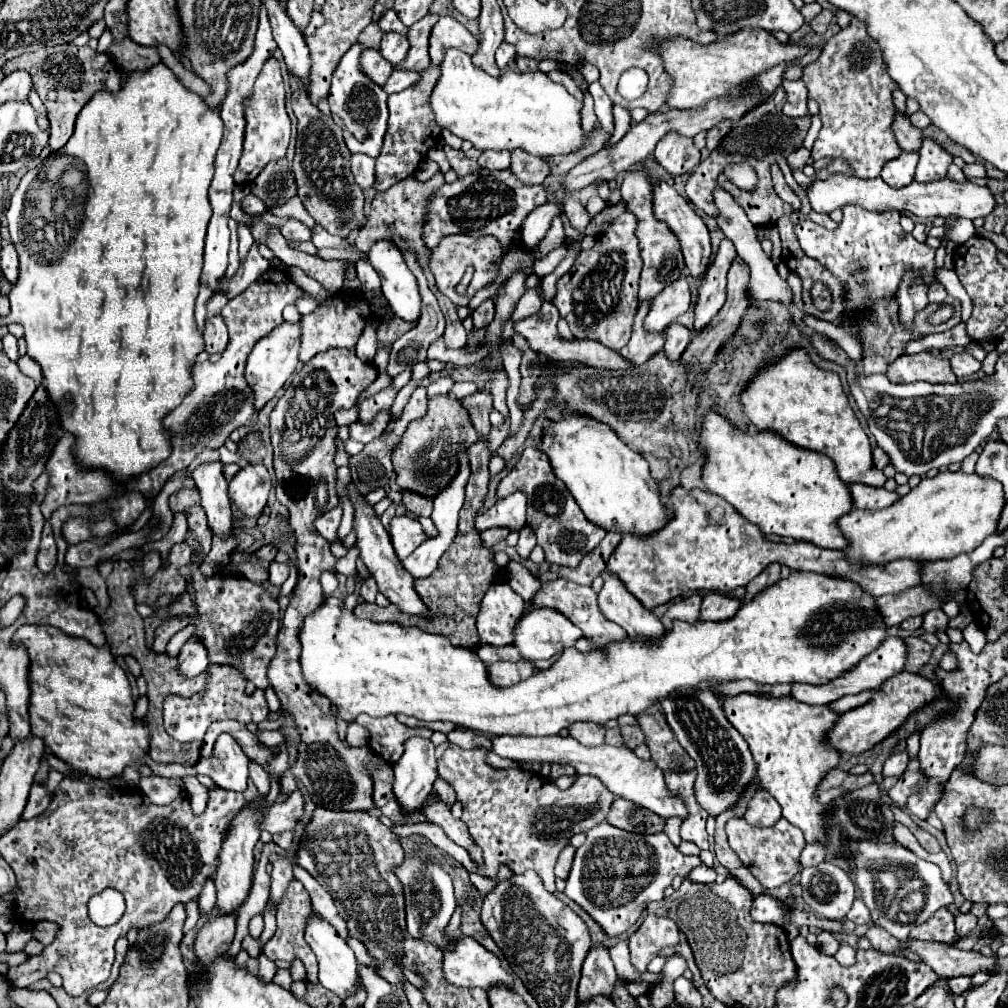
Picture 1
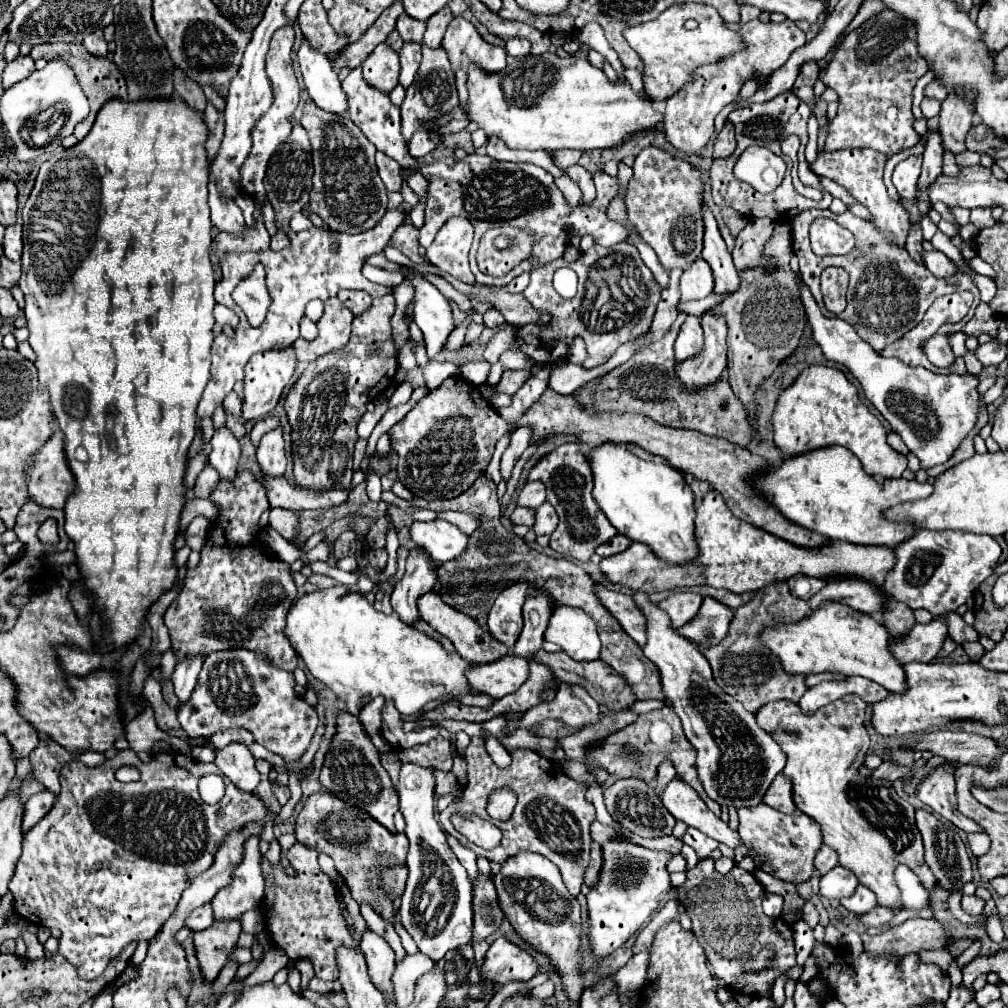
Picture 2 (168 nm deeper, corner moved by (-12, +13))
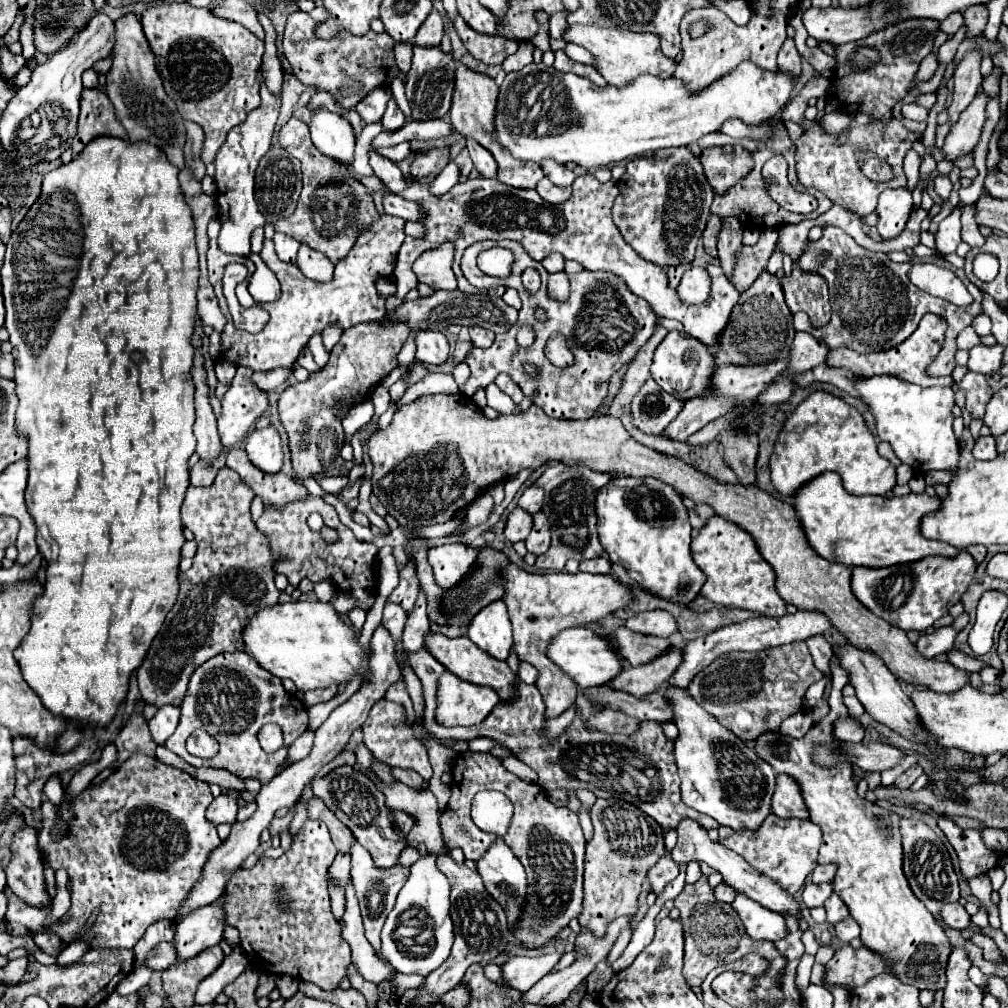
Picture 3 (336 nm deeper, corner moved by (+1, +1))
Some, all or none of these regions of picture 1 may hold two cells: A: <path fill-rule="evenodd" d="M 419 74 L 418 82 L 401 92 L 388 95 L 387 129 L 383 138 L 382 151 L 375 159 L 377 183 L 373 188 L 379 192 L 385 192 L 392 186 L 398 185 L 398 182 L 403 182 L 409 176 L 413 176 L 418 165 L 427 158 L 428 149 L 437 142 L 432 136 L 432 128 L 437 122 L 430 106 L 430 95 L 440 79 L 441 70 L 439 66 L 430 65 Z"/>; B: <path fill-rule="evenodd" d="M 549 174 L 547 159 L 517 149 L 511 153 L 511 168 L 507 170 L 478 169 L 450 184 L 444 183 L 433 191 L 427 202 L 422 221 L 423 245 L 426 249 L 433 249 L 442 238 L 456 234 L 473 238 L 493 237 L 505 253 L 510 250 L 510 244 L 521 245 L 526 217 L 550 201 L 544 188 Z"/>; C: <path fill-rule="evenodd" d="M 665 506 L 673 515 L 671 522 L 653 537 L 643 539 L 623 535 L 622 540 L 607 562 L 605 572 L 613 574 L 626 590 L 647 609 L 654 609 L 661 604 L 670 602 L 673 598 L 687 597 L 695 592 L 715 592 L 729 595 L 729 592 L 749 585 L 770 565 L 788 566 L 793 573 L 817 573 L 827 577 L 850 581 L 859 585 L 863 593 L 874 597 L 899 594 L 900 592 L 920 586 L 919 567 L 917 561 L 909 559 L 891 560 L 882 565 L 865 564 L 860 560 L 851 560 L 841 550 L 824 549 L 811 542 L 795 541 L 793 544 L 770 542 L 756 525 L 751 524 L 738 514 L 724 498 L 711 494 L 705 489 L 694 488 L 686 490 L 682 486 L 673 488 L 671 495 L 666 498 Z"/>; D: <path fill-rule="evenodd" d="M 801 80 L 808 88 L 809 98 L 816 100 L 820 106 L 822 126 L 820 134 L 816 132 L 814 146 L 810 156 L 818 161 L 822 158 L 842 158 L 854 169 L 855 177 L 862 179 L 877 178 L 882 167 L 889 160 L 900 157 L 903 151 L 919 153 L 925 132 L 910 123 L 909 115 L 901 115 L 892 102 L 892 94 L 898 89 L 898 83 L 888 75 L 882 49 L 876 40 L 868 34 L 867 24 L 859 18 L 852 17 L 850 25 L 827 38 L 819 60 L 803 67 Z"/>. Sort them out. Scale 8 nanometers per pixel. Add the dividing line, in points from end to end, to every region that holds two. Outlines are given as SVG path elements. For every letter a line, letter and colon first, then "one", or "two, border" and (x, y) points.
A: one
B: two, border (509, 168), (518, 178), (526, 183), (545, 184)
C: one
D: two, border (896, 110), (892, 122), (892, 132), (898, 145), (903, 150)

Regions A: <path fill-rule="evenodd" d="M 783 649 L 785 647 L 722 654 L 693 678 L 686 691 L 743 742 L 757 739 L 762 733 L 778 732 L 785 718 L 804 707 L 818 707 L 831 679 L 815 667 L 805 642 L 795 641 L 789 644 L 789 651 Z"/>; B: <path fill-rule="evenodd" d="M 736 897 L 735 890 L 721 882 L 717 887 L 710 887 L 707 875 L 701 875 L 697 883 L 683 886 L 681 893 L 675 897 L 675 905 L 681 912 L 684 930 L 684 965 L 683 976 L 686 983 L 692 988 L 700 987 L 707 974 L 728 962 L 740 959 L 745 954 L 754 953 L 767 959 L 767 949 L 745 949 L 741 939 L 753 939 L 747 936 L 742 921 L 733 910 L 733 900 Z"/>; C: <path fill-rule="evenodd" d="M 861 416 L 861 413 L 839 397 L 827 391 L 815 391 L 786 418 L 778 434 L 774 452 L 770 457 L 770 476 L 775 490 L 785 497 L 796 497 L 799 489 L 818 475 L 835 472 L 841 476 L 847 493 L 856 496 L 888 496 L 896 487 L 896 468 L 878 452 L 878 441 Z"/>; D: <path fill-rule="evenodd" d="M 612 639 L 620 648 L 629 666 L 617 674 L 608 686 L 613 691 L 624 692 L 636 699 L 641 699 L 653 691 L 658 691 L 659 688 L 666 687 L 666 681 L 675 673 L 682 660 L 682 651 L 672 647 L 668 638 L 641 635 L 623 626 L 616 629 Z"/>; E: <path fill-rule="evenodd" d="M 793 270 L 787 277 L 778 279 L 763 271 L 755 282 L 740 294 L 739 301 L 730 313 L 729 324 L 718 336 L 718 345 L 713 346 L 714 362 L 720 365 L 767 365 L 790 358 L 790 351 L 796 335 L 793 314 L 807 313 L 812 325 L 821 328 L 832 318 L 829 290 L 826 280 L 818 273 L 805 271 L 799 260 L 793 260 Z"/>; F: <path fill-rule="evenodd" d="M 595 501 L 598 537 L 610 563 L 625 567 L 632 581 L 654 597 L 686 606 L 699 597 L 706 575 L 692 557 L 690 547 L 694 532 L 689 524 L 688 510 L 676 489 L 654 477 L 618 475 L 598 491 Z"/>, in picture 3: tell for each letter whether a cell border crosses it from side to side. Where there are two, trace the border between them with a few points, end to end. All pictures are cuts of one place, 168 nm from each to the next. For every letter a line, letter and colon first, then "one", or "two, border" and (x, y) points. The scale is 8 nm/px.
A: two, border (824, 676), (813, 682), (806, 689), (802, 695), (802, 704), (804, 706)
B: two, border (713, 888), (713, 895), (718, 900), (731, 904)
C: one
D: two, border (671, 648), (644, 664), (629, 665)
E: two, border (778, 279), (784, 303), (792, 314)
F: one

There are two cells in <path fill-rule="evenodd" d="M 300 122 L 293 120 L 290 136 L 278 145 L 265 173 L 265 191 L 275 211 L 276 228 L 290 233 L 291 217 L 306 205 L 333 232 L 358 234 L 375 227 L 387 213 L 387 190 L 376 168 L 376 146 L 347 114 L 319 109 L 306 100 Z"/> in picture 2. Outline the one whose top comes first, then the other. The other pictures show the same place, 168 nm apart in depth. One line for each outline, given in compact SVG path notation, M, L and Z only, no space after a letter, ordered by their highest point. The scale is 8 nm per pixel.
M306 100L300 124L311 144L313 186L306 206L324 220L333 232L358 234L375 227L387 213L387 190L376 168L376 146L347 114L319 109Z
M293 120L290 136L284 143L278 145L276 152L269 159L265 173L265 191L271 207L275 211L276 228L284 233L290 233L291 217L301 212L309 201L309 193L313 186L313 165L311 144L304 127Z

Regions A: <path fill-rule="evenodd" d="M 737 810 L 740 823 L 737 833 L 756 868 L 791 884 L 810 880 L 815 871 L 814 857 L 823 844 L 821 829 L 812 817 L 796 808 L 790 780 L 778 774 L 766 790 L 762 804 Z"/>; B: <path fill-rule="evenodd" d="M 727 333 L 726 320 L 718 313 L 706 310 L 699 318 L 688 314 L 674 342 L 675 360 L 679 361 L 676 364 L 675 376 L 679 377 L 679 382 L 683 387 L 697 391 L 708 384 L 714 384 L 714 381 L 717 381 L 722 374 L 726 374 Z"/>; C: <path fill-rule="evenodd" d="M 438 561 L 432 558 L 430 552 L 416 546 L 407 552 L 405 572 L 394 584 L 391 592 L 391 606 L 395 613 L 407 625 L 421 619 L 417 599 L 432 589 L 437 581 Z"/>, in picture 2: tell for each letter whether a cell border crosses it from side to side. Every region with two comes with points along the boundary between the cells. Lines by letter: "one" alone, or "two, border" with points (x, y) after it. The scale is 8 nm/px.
A: two, border (763, 802), (785, 813), (790, 813), (797, 808)
B: two, border (699, 318), (703, 336), (701, 349), (695, 355), (679, 362)
C: one

